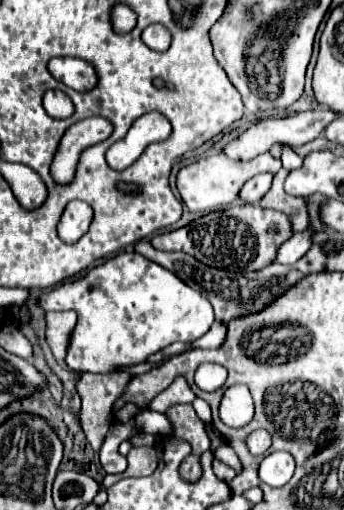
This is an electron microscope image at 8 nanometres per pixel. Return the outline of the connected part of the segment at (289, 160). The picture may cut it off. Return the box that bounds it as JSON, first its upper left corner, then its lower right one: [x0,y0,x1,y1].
[281,147,303,171]

